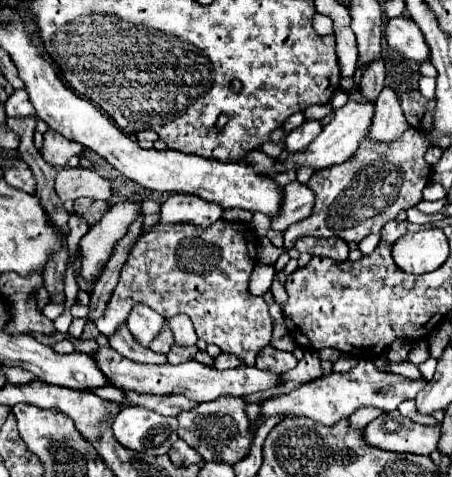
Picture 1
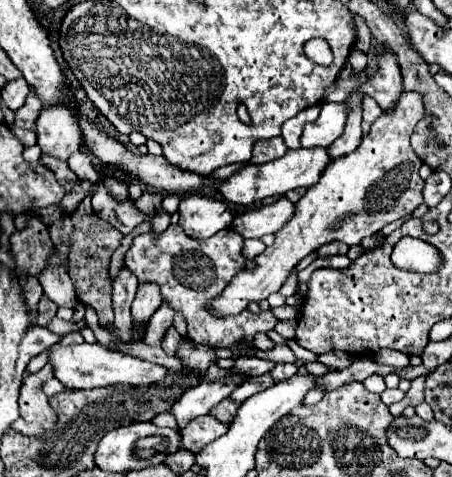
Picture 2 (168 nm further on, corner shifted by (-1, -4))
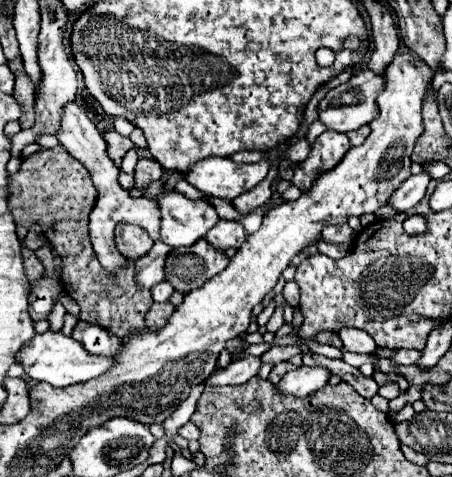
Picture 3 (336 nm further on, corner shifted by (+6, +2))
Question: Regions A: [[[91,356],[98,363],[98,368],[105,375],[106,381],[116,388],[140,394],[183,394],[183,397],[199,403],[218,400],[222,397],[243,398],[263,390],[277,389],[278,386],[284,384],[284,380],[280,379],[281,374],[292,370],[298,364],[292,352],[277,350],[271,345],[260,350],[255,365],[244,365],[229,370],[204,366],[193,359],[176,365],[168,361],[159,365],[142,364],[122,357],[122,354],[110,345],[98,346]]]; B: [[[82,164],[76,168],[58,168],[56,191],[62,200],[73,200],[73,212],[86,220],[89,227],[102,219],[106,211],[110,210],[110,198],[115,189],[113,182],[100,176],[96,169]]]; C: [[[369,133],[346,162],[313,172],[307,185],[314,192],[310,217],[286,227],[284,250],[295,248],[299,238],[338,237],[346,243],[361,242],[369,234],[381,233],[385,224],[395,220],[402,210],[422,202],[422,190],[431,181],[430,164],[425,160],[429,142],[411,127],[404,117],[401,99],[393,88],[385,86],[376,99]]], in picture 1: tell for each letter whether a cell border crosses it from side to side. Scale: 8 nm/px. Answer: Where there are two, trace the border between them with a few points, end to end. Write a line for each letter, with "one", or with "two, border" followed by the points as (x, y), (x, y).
A: two, border (254, 365), (260, 369), (271, 370), (279, 376)
B: two, border (73, 201), (83, 196), (107, 201)
C: two, border (411, 127), (391, 141), (372, 140), (367, 136)

